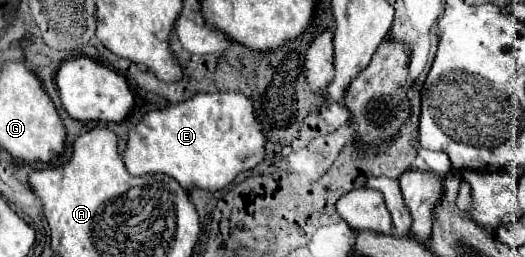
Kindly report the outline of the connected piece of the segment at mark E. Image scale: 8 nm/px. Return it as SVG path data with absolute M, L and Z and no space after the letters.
M198 93L188 101L154 109L136 121L128 131L128 141L124 149L124 165L132 175L164 173L174 179L184 189L198 185L208 191L218 191L226 187L242 169L252 169L264 159L264 133L262 125L254 115L252 101L240 93Z

